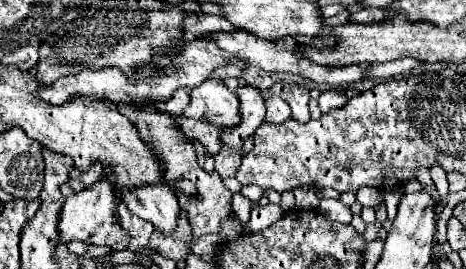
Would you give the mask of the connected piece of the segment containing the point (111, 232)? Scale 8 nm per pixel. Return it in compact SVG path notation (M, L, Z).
M100 179L90 189L84 189L80 193L74 193L72 197L66 197L62 211L58 215L58 245L70 243L70 241L82 241L82 243L106 245L106 247L112 247L114 251L126 249L130 237L116 223L116 217L114 217L118 203L120 203L120 199L116 197L114 187L106 179Z

